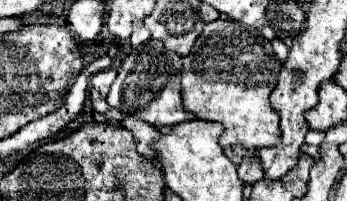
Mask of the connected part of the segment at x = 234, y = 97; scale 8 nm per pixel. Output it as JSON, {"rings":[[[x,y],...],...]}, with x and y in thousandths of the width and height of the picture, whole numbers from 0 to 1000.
{"rings":[[[628,90],[588,129],[576,189],[559,209],[542,279],[524,289],[524,507],[530,547],[553,557],[565,587],[634,607],[646,657],[634,677],[634,726],[669,726],[680,706],[703,716],[715,746],[744,746],[761,726],[795,726],[807,706],[801,567],[778,527],[778,458],[801,408],[801,358],[813,308],[790,279],[778,199],[749,179],[738,149],[715,149],[697,109],[669,90]]]}

